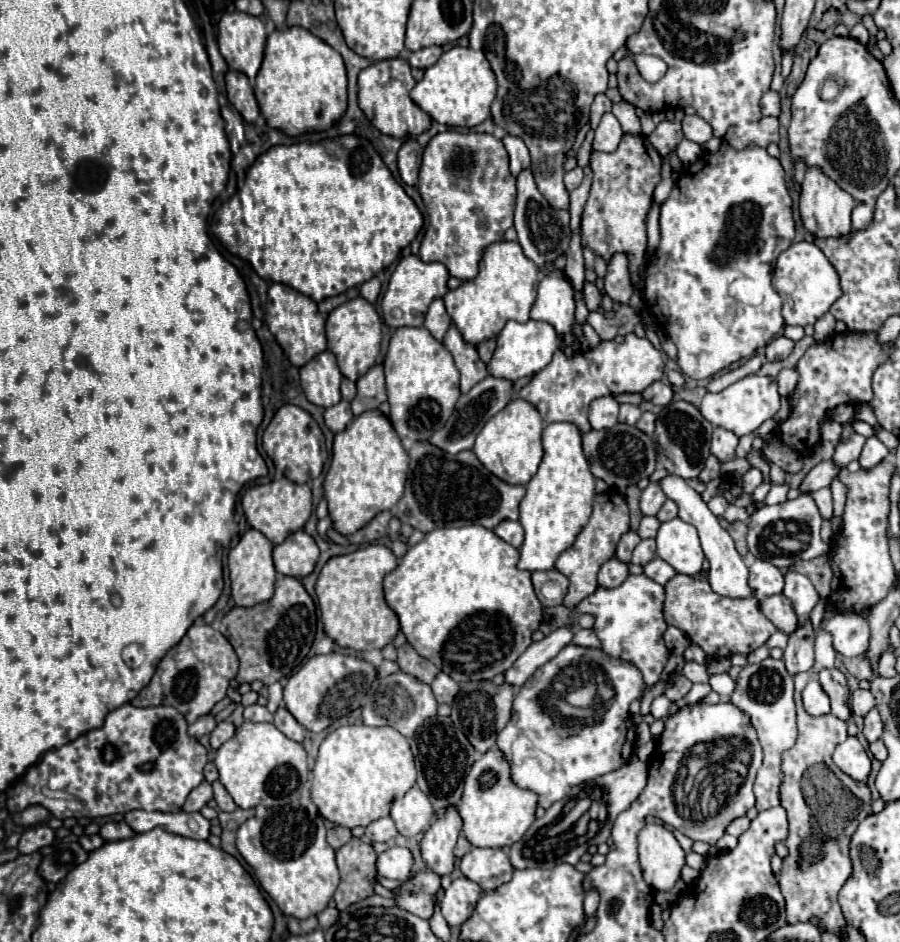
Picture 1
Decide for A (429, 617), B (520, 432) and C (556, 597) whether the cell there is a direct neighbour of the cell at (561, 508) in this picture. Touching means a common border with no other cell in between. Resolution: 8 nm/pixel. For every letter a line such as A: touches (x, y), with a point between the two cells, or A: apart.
A: touches (518, 561)
B: touches (542, 455)
C: touches (542, 570)

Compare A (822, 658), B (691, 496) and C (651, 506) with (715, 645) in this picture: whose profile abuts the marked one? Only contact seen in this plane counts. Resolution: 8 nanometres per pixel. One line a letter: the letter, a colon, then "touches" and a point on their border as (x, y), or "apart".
A: apart
B: touches (726, 595)
C: apart

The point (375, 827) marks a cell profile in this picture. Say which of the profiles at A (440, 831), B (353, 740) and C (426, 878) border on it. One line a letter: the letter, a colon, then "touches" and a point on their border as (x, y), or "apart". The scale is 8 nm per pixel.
A: apart
B: touches (376, 819)
C: apart

